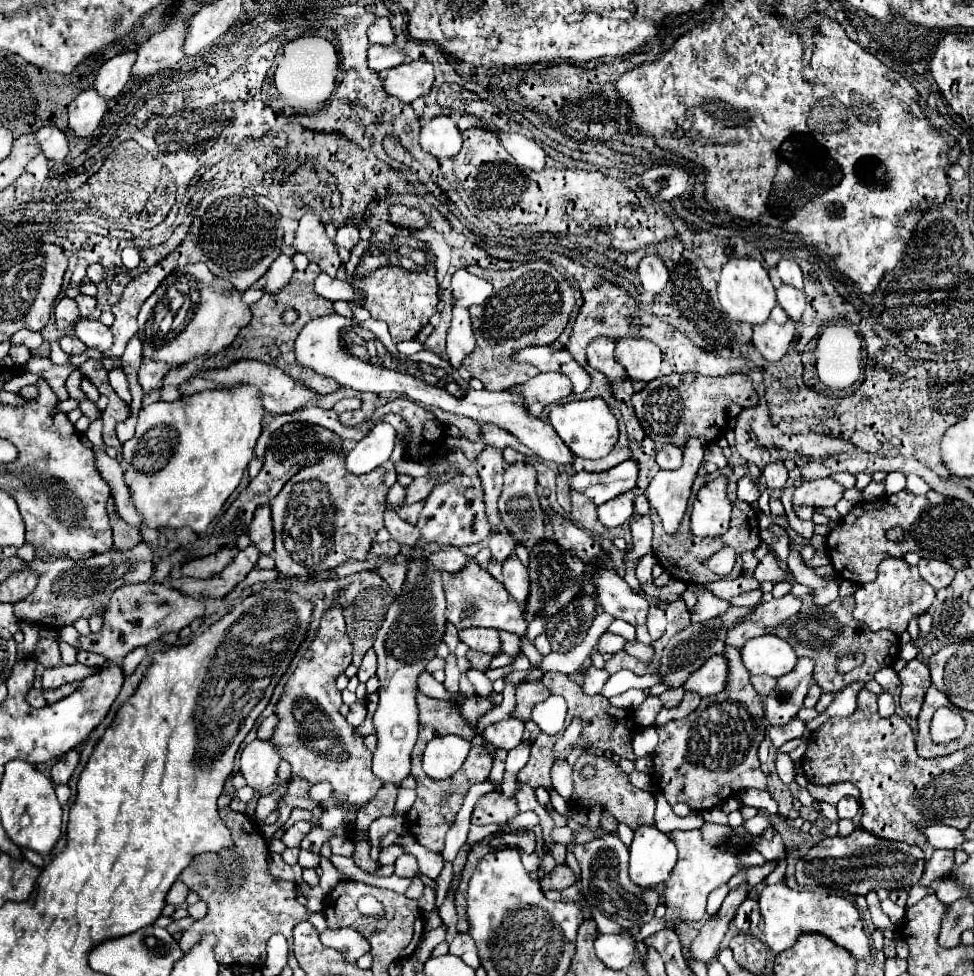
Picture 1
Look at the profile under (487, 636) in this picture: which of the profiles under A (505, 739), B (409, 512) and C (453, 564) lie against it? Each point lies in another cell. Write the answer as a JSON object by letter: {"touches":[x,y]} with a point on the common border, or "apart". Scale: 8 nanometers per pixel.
{"A":"apart","B":"apart","C":"apart"}

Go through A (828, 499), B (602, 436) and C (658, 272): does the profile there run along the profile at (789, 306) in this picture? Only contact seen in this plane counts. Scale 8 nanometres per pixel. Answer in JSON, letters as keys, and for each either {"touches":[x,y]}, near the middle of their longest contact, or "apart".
{"A":"apart","B":"apart","C":"apart"}

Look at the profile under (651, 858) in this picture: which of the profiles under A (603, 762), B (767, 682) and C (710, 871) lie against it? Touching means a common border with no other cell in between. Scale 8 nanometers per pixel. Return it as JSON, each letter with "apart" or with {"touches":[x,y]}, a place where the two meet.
{"A":{"touches":[643,825]},"B":"apart","C":{"touches":[677,855]}}

